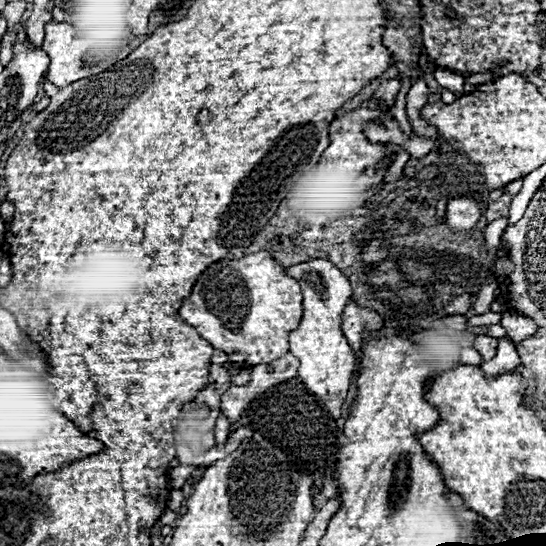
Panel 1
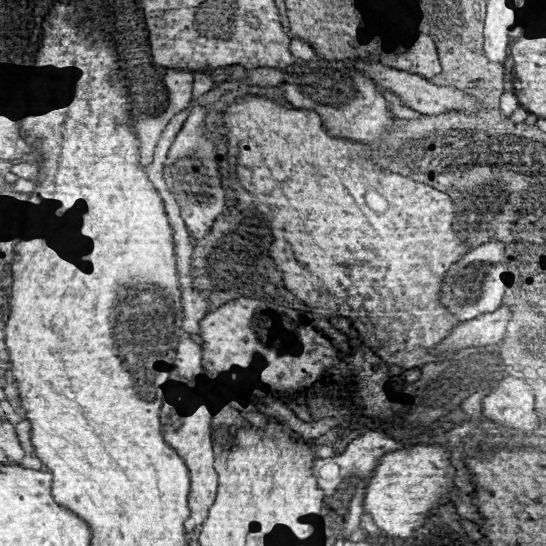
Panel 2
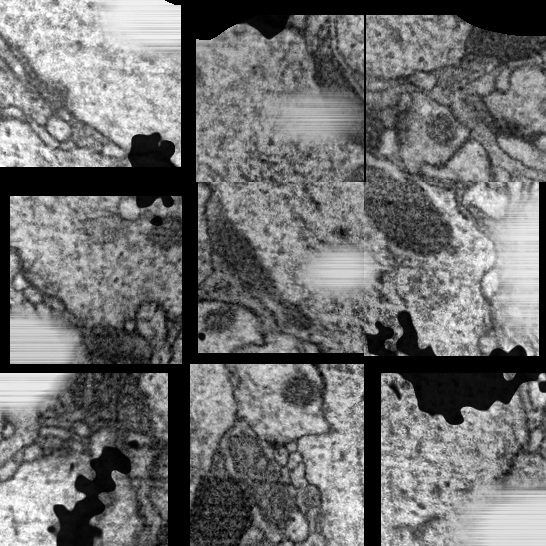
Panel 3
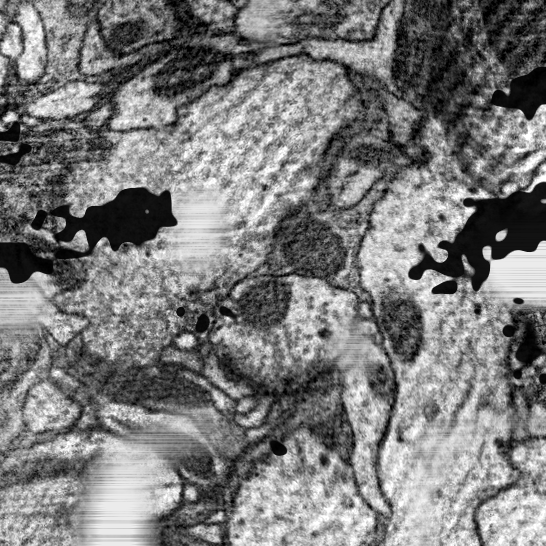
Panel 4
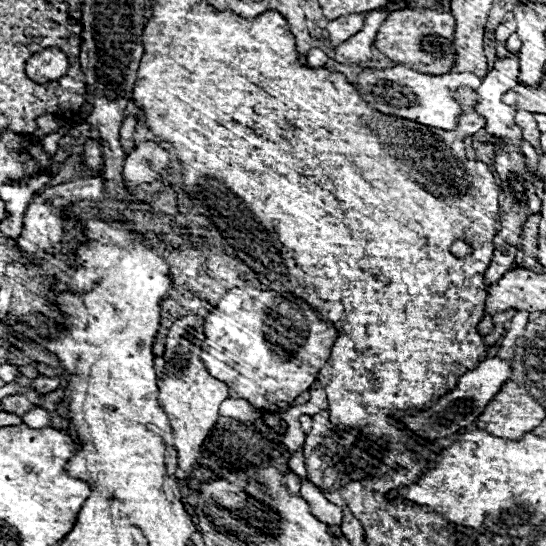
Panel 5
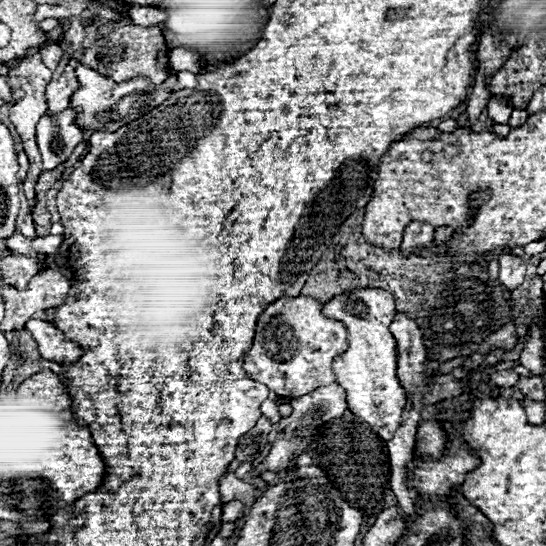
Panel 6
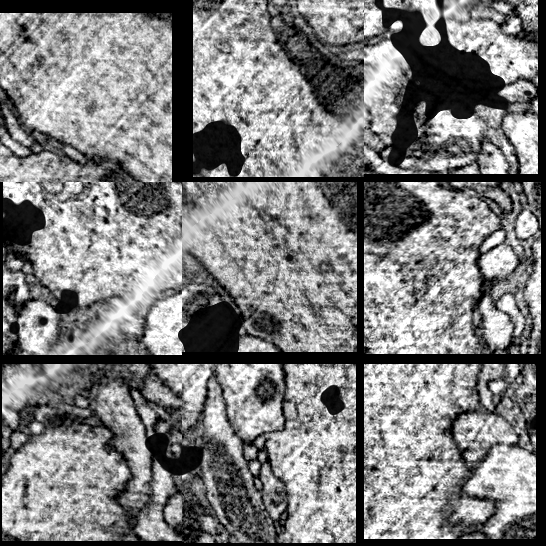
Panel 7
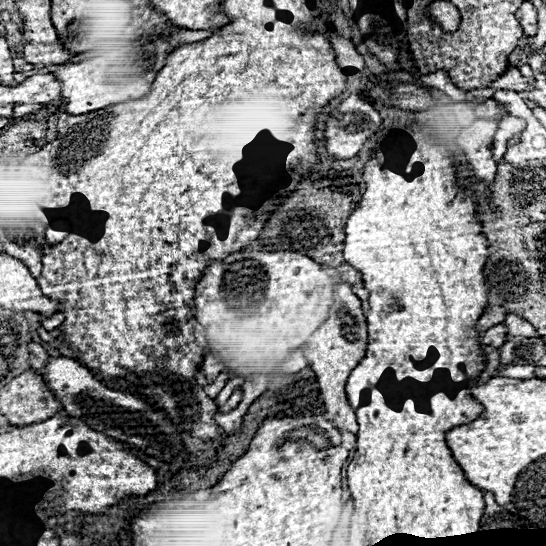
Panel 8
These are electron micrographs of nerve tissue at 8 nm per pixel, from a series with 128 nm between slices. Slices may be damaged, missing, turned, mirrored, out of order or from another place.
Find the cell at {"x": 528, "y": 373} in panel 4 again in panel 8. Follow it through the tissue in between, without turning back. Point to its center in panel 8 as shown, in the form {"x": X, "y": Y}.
{"x": 495, "y": 337}

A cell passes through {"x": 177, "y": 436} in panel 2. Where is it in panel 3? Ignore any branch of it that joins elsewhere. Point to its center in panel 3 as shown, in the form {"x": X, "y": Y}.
{"x": 197, "y": 398}

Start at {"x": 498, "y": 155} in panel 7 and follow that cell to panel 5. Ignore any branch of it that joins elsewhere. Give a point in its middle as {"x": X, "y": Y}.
{"x": 470, "y": 2}

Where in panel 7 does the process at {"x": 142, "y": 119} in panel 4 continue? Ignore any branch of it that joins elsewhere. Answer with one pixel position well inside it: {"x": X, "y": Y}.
{"x": 452, "y": 136}

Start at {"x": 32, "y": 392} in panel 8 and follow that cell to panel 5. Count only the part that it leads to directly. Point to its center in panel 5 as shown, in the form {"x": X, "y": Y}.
{"x": 512, "y": 413}

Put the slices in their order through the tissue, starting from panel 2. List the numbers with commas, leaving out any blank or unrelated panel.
2, 4, 8, 5, 1, 6, 3, 7

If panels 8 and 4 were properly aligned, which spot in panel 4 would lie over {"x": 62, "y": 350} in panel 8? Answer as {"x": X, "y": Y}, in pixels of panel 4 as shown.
{"x": 75, "y": 367}

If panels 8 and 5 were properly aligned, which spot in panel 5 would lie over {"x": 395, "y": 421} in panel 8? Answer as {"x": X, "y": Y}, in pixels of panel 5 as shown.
{"x": 135, "y": 476}

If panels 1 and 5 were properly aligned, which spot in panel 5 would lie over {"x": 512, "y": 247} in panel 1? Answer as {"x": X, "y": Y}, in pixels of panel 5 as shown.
{"x": 4, "y": 303}

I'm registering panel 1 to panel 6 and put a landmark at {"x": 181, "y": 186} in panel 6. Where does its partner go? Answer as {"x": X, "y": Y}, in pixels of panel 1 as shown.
{"x": 112, "y": 154}

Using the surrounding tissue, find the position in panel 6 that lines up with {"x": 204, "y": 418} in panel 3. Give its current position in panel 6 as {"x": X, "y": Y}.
{"x": 359, "y": 378}

